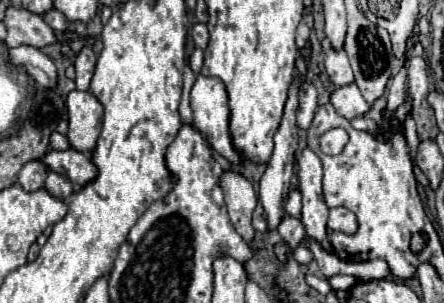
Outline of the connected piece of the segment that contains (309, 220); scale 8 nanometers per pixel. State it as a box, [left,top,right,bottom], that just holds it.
[298,147,332,251]

